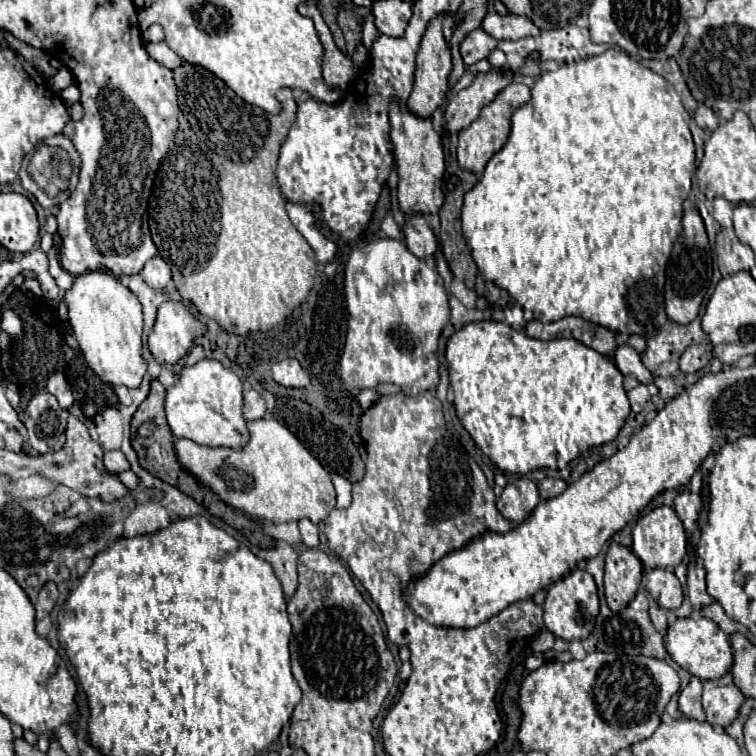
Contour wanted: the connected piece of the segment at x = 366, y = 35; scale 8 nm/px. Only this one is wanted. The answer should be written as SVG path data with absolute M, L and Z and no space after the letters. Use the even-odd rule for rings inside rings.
M370 11L369 15L365 18L362 24L362 40L368 51L368 57L371 54L371 46L373 42L381 35L374 24L373 14Z

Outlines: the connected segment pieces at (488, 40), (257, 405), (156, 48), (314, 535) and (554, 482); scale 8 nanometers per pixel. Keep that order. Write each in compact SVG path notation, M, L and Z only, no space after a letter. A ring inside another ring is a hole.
M477 28L469 32L461 42L461 56L467 66L477 64L479 60L485 60L497 46L497 40L491 38L485 30Z
M247 390L243 396L243 418L259 420L265 416L265 412L267 412L267 406L265 406L265 400L261 398L261 394L255 390Z
M145 42L145 50L147 50L147 54L151 58L155 58L159 64L163 64L167 68L175 68L175 66L181 66L183 64L181 58L165 42L157 42L157 44Z
M301 518L297 524L299 524L299 532L301 532L303 542L305 542L309 548L317 548L317 546L319 546L317 526L315 526L313 522L309 522L309 518Z
M545 478L543 482L539 482L539 494L543 500L561 494L565 488L567 488L567 484L563 480L557 480L557 478Z

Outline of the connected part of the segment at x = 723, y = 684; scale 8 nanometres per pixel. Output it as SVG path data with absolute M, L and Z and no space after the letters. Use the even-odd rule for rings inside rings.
M729 672L719 680L703 682L703 710L711 726L729 726L737 718L743 702L745 696L733 684L733 676Z

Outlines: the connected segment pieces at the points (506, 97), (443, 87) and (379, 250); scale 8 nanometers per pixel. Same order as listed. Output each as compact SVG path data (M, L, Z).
M511 82L509 86L505 86L493 102L489 102L479 118L465 130L461 130L459 134L459 146L457 146L457 160L459 160L459 166L469 170L469 172L475 172L477 178L481 178L489 158L499 152L503 148L503 144L507 142L509 138L509 130L511 130L511 116L513 116L513 110L517 110L517 106L523 106L525 102L529 102L529 86L525 84L519 84L519 82Z
M439 14L437 18L433 18L429 22L429 28L421 40L421 48L417 54L417 72L415 72L415 84L413 84L413 92L407 100L407 108L409 112L413 112L415 116L427 118L433 116L433 112L437 108L443 108L447 104L447 90L449 90L449 74L451 74L451 50L449 50L449 38L455 30L455 14Z
M379 238L351 252L345 266L345 298L349 312L349 330L339 362L339 374L347 388L373 388L377 384L393 382L401 386L403 394L419 396L433 392L439 384L437 346L443 328L449 322L449 302L443 280L421 258L411 254L399 240Z

